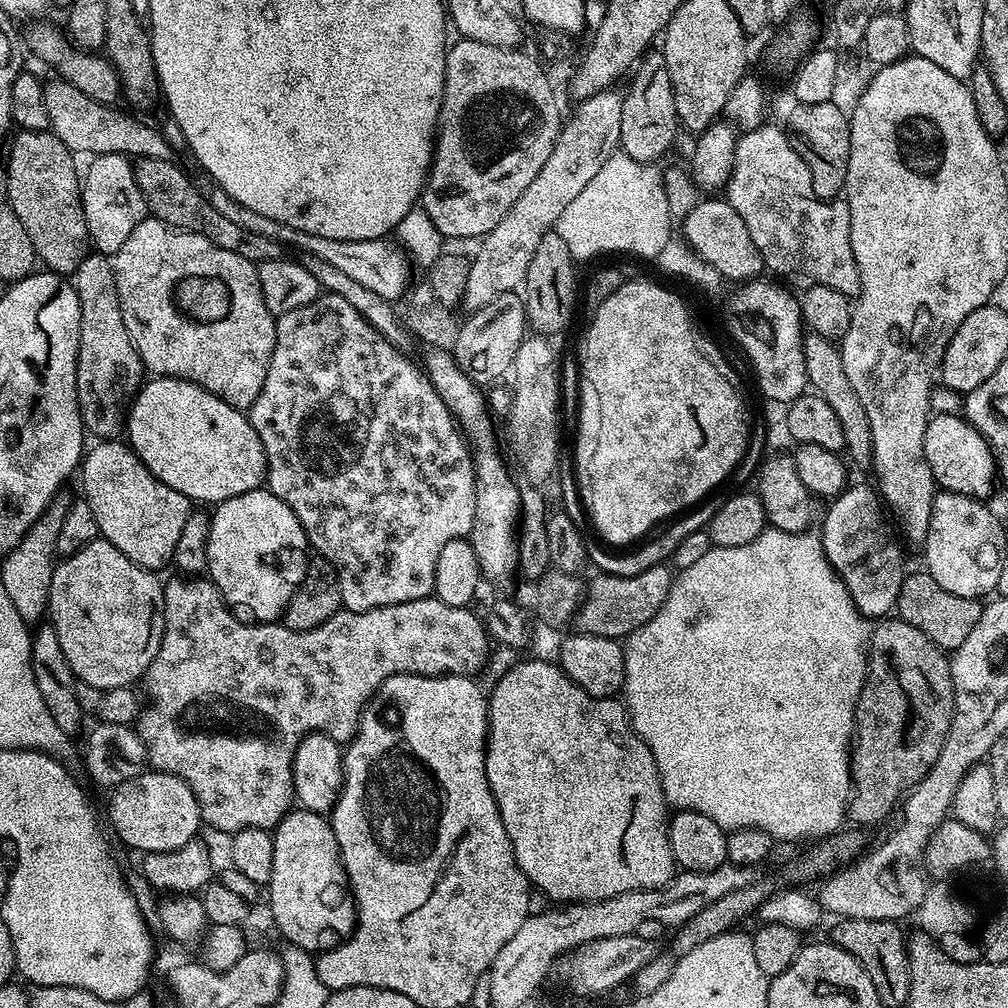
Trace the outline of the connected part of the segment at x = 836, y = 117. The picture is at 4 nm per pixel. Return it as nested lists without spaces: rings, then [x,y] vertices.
[[[827,100],[826,102],[814,102],[813,104],[796,104],[793,112],[788,116],[786,131],[788,141],[798,150],[798,154],[806,162],[810,169],[810,182],[814,186],[814,194],[820,200],[837,199],[844,191],[846,182],[846,170],[850,162],[850,126],[848,125],[850,116],[847,111],[836,105],[836,102]]]

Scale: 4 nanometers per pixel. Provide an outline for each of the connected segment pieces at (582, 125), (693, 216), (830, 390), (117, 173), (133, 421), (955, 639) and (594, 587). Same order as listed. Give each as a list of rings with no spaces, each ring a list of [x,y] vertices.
[[[616,90],[587,96],[575,105],[576,113],[563,121],[554,150],[550,150],[550,158],[546,158],[534,182],[530,182],[530,186],[522,190],[518,202],[506,210],[506,218],[502,218],[502,222],[479,241],[480,249],[475,249],[476,257],[473,255],[470,260],[470,278],[466,278],[466,294],[462,301],[465,309],[486,306],[486,302],[494,302],[498,294],[516,292],[523,285],[530,258],[534,258],[534,250],[538,250],[538,242],[555,229],[562,210],[578,198],[578,193],[589,184],[590,178],[594,178],[594,174],[606,166],[613,152],[620,148],[623,105],[624,97]]]
[[[716,198],[701,199],[683,218],[683,239],[701,259],[720,271],[725,281],[747,282],[757,279],[765,271],[764,259],[758,246],[754,246],[754,238],[750,238],[750,230],[746,230],[746,222],[738,218],[738,210],[734,210],[727,199],[712,199]]]
[[[808,332],[804,336],[804,352],[808,384],[814,389],[815,395],[830,402],[830,410],[834,410],[834,414],[838,414],[838,422],[842,426],[842,434],[844,435],[844,448],[849,456],[847,459],[853,465],[856,463],[866,474],[871,473],[872,435],[870,434],[870,422],[866,418],[866,410],[862,406],[858,394],[854,394],[854,386],[850,386],[850,382],[846,378],[846,370],[842,366],[839,347],[833,341]]]
[[[102,153],[93,155],[87,162],[88,169],[82,172],[80,204],[84,208],[88,239],[99,255],[112,258],[118,250],[122,250],[122,242],[130,238],[134,226],[149,215],[148,204],[142,198],[142,190],[136,181],[136,169],[127,155]]]
[[[173,376],[145,379],[128,406],[126,443],[163,484],[178,490],[178,494],[193,502],[205,500],[209,506],[215,506],[238,494],[253,492],[266,480],[264,447],[251,419],[241,409],[230,406],[222,398],[189,380],[179,380]]]
[[[927,570],[919,571],[909,571],[905,575],[898,591],[895,615],[914,626],[914,630],[922,630],[922,634],[926,634],[926,638],[930,638],[930,642],[934,642],[939,648],[955,650],[962,646],[962,642],[966,642],[970,630],[974,630],[974,622],[978,622],[980,617],[981,601],[958,598],[958,594],[950,594],[950,590],[942,590],[942,586],[934,582]]]
[[[659,564],[642,574],[606,576],[597,574],[587,585],[586,599],[574,617],[574,624],[583,635],[605,636],[611,640],[626,638],[634,630],[646,626],[666,602],[672,589],[674,572],[668,564]]]

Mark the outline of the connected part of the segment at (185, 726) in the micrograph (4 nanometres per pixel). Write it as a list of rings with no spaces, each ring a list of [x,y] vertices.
[[[180,578],[184,580],[167,581],[164,584],[164,599],[162,611],[164,614],[164,633],[158,654],[154,662],[144,671],[142,685],[152,695],[152,701],[147,701],[135,721],[134,729],[145,744],[147,763],[155,771],[174,774],[182,778],[190,786],[194,798],[200,807],[200,818],[205,825],[217,828],[220,832],[231,834],[240,832],[244,828],[275,829],[283,816],[288,815],[294,804],[292,790],[292,759],[296,753],[298,742],[310,732],[324,732],[330,738],[347,742],[356,734],[356,727],[360,721],[360,713],[368,705],[386,678],[409,672],[415,676],[470,676],[475,677],[476,671],[483,669],[490,659],[490,637],[485,623],[472,613],[471,607],[459,608],[446,606],[446,602],[437,600],[435,595],[418,598],[414,602],[391,604],[381,608],[371,608],[365,612],[349,612],[341,610],[335,612],[322,626],[305,632],[290,630],[283,622],[251,622],[247,624],[235,616],[216,585],[208,578]]]

